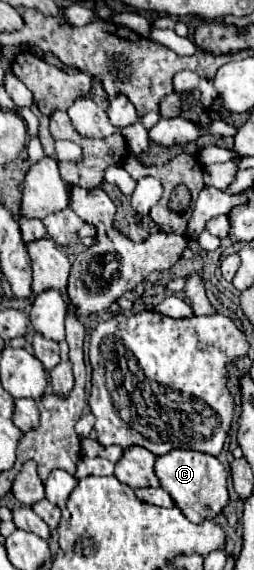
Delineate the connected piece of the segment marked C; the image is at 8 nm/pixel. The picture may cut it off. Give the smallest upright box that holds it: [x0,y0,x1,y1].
[154,449,228,523]

